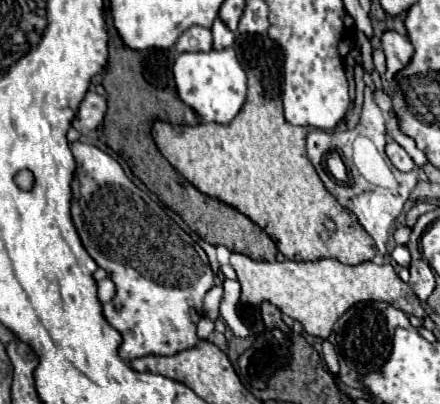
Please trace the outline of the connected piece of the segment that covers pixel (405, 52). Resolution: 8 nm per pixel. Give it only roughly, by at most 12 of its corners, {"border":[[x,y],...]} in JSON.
{"border":[[394,31],[382,35],[386,79],[412,59],[414,49]]}

